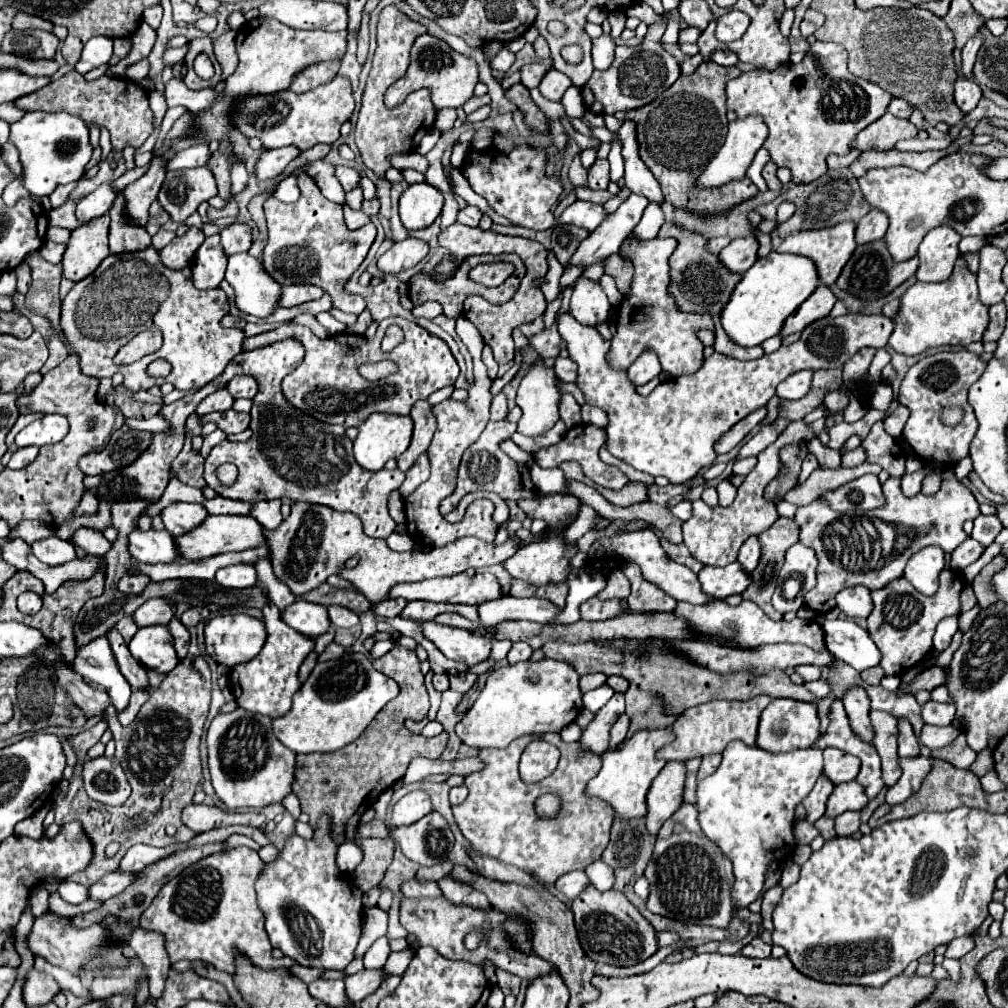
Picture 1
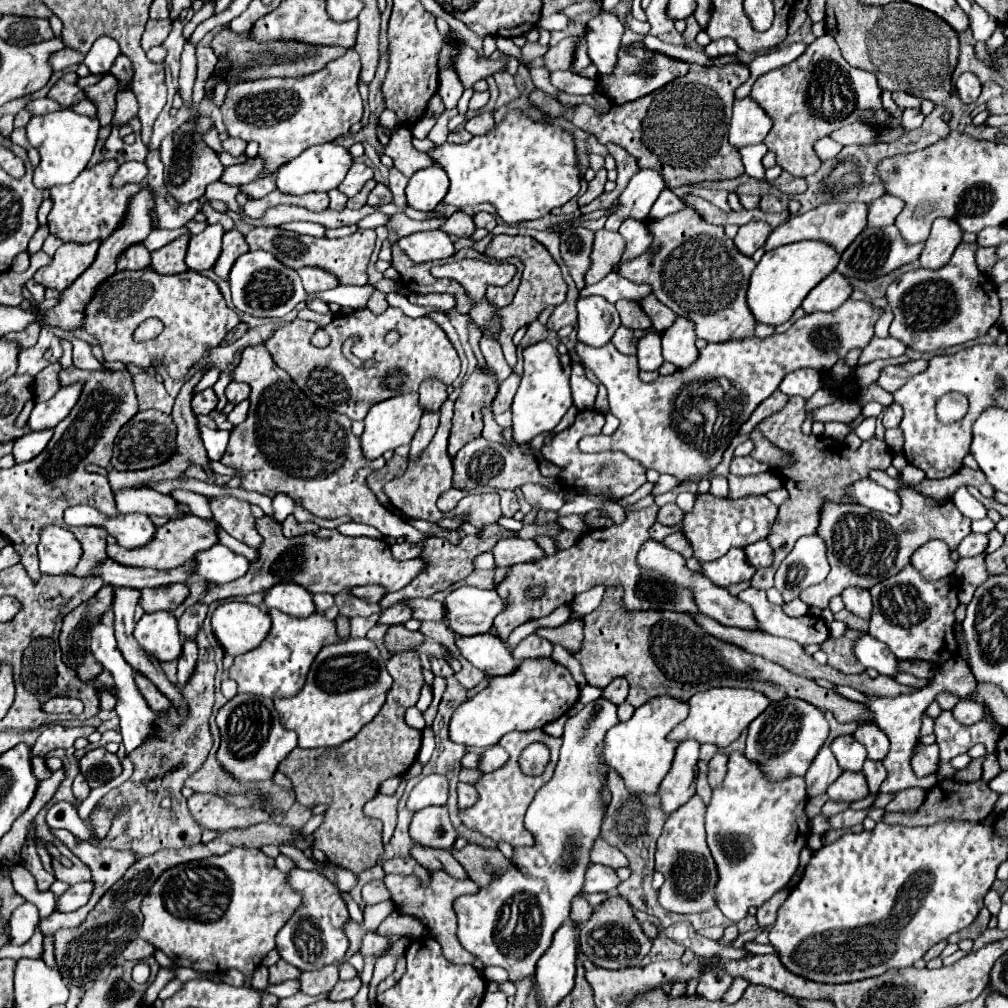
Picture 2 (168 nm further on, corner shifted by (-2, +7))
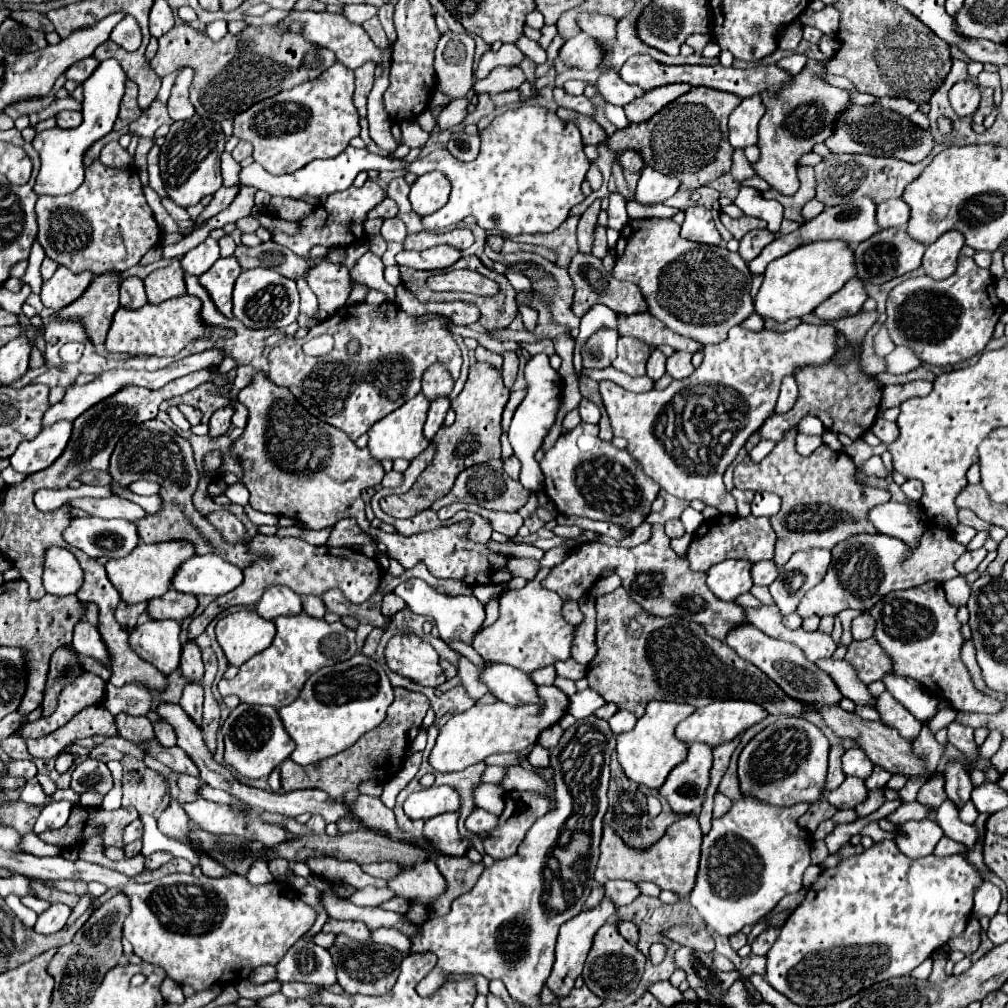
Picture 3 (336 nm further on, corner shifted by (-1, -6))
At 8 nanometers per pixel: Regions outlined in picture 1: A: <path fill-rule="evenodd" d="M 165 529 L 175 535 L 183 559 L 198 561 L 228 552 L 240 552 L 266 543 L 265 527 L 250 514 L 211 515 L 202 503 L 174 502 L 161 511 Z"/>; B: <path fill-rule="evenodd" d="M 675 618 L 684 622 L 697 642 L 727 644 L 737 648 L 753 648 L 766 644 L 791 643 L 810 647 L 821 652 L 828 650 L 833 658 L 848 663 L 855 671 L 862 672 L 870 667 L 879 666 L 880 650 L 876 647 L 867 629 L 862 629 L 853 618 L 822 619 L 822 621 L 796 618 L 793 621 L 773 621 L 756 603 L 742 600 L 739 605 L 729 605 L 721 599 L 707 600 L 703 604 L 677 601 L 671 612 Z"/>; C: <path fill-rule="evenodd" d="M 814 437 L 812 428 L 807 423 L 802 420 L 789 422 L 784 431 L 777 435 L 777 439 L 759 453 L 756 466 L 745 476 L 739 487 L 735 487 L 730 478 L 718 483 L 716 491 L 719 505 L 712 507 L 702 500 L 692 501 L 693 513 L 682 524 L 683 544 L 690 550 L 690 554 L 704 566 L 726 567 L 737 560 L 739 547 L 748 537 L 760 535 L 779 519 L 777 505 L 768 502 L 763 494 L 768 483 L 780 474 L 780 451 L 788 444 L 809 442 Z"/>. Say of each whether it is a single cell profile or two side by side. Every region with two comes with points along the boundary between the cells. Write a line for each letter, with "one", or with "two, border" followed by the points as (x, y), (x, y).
A: two, border (208, 515), (201, 523), (181, 534), (176, 539)
B: two, border (820, 621), (823, 640), (827, 649)
C: two, border (739, 487), (735, 497), (729, 504), (726, 506), (719, 505)

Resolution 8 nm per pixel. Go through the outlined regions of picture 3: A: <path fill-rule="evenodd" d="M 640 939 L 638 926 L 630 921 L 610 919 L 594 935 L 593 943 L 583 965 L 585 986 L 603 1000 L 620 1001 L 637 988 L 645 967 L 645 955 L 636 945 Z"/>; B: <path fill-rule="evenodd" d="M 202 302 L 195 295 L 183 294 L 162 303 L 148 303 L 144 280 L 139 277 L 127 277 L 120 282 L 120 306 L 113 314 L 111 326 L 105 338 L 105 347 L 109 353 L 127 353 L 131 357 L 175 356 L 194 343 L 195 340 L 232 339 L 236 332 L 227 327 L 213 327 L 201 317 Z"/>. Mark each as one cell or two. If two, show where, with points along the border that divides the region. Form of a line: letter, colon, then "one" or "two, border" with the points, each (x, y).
A: two, border (616, 921), (618, 930), (635, 945)
B: two, border (147, 303), (139, 308), (120, 306)

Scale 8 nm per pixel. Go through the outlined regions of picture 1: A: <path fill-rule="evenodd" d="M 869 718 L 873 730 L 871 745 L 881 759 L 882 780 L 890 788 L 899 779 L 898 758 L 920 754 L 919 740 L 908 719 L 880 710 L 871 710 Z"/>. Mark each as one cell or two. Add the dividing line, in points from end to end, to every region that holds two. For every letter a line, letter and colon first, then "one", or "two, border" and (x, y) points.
A: two, border (897, 718), (896, 752), (899, 756)

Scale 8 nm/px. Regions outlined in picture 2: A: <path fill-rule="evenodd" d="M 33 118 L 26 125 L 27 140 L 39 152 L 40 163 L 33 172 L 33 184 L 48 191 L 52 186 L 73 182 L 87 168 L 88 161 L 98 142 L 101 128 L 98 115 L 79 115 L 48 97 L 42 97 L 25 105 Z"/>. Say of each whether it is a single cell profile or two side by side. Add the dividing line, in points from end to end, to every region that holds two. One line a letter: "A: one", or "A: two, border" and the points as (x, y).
A: two, border (65, 108), (49, 112), (33, 115)

